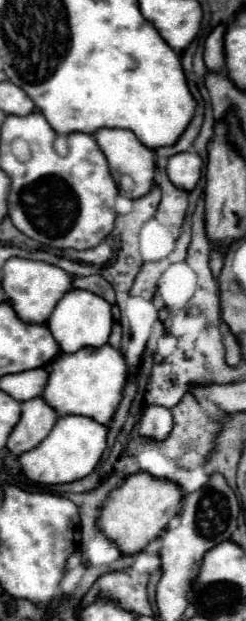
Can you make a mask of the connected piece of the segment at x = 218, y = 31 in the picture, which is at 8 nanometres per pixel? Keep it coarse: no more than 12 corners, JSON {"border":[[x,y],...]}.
{"border":[[219,23],[205,41],[205,65],[223,67],[225,23]]}

